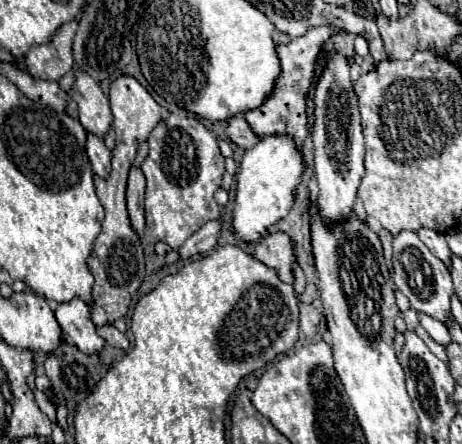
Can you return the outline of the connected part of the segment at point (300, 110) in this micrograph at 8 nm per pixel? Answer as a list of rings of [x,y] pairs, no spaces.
[[[322,24],[316,28],[310,28],[304,36],[294,38],[290,44],[282,44],[278,46],[278,56],[280,56],[280,64],[282,64],[282,72],[278,76],[278,82],[270,94],[270,98],[256,110],[250,110],[244,114],[246,122],[252,126],[252,130],[264,138],[270,134],[294,134],[296,144],[300,146],[306,136],[308,136],[308,116],[306,116],[306,96],[314,78],[314,66],[318,60],[318,54],[324,46],[324,42],[332,36],[332,34],[344,34],[344,30],[332,26],[332,24]]]

